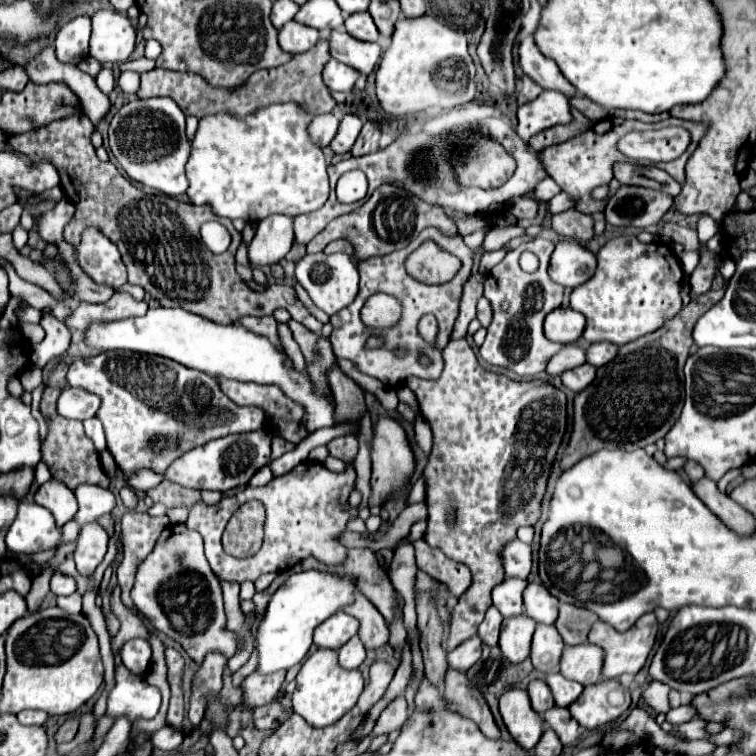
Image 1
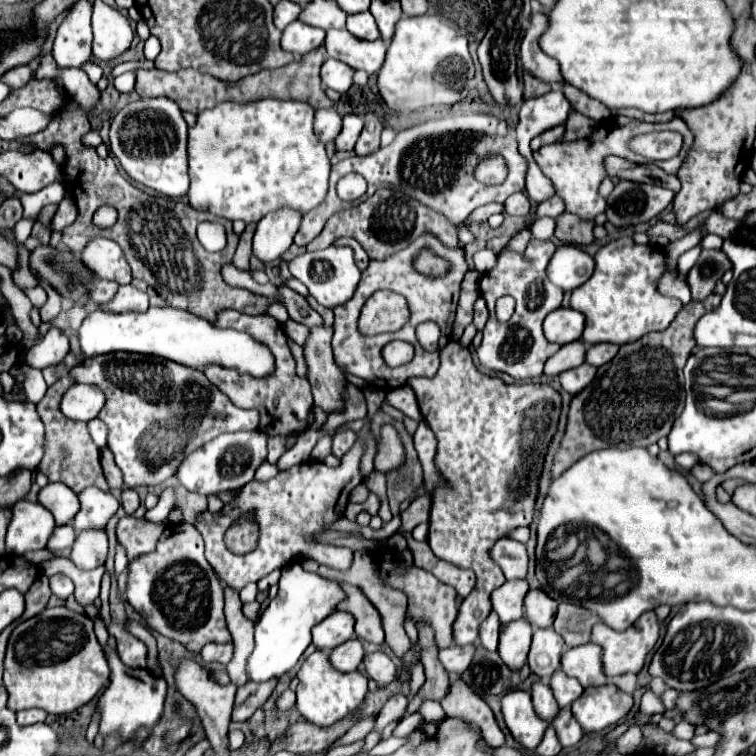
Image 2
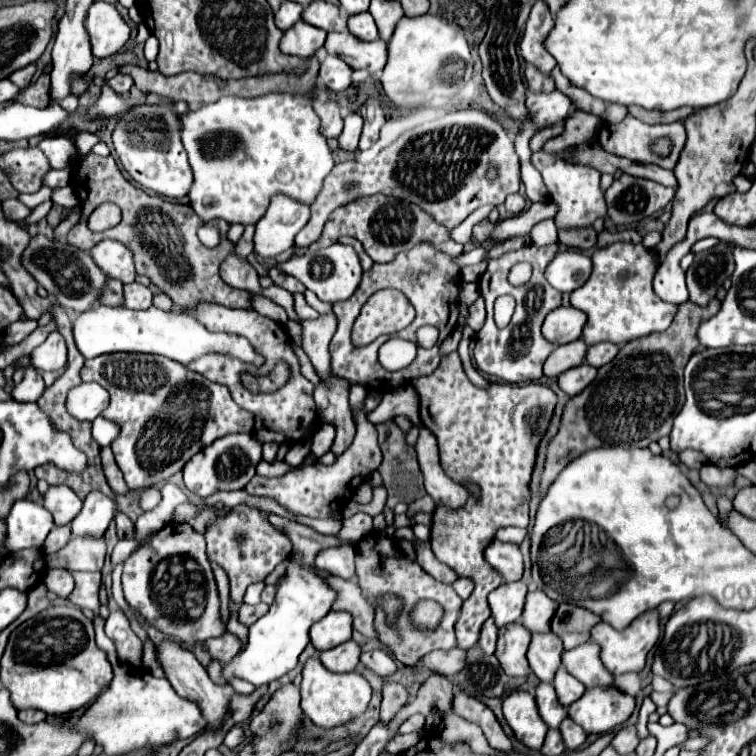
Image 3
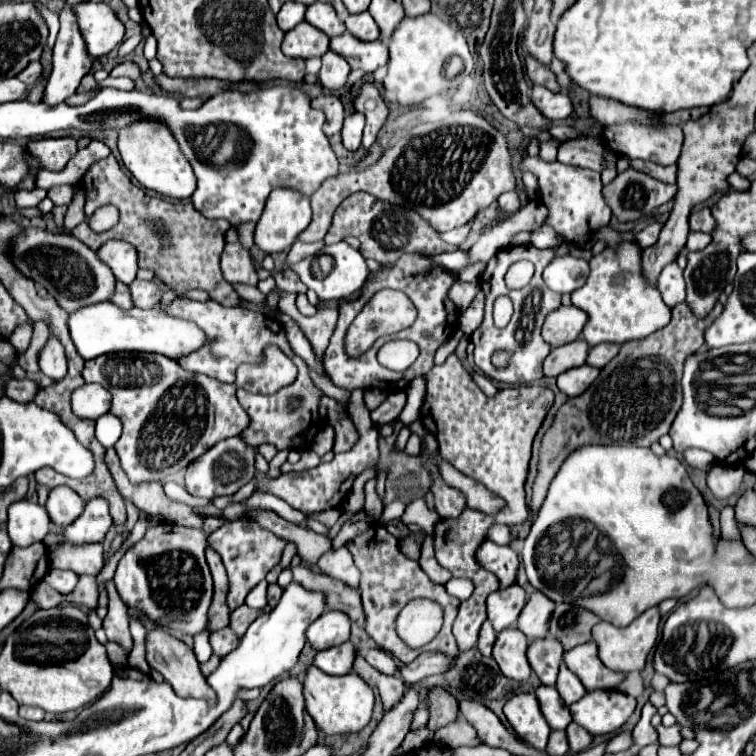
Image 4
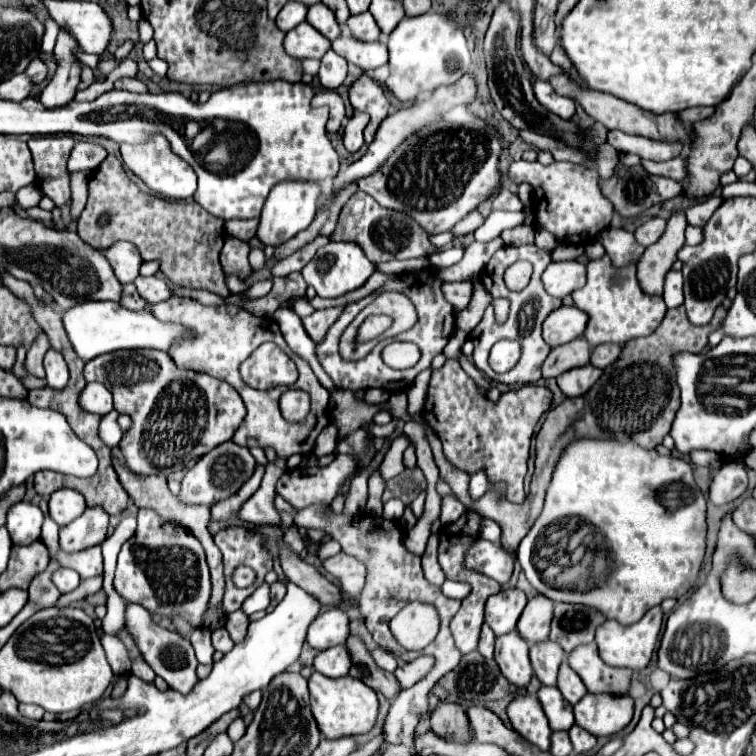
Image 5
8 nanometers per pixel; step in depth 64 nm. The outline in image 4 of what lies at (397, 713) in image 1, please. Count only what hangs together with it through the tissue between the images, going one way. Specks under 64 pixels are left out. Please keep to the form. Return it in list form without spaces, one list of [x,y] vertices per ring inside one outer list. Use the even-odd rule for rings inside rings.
[[[356,654],[356,660],[354,660],[354,668],[352,668],[354,674],[360,674],[360,678],[364,682],[368,682],[370,686],[378,688],[380,696],[382,696],[382,702],[384,702],[384,710],[390,710],[392,704],[400,702],[402,694],[404,694],[404,682],[396,676],[388,676],[388,674],[382,674],[382,672],[376,672],[366,660],[364,656]]]

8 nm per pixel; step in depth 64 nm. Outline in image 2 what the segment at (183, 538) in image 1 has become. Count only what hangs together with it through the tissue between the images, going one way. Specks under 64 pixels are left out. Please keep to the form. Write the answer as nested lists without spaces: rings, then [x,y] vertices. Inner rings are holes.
[[[192,524],[166,526],[156,550],[128,564],[126,600],[152,630],[182,642],[190,652],[200,652],[206,642],[230,642],[224,620],[224,590],[204,558],[204,540]]]

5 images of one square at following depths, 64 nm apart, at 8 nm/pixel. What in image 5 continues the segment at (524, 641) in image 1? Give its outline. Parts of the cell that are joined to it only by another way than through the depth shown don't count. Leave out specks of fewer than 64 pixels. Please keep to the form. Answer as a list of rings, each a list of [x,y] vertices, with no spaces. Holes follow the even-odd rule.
[[[516,630],[508,632],[508,636],[496,638],[496,662],[504,678],[518,688],[526,688],[532,680],[528,650],[530,646],[520,638]]]

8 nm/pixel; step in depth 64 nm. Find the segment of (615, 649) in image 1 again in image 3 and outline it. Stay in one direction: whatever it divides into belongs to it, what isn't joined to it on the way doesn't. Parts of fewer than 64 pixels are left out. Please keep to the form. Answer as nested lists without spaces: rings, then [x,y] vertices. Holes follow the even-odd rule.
[[[646,610],[644,614],[640,614],[628,628],[624,630],[614,630],[610,624],[600,622],[592,628],[592,640],[600,646],[600,658],[606,664],[606,668],[618,676],[618,674],[626,674],[626,672],[642,672],[644,662],[648,652],[652,650],[652,646],[656,644],[660,636],[660,616],[658,610]]]

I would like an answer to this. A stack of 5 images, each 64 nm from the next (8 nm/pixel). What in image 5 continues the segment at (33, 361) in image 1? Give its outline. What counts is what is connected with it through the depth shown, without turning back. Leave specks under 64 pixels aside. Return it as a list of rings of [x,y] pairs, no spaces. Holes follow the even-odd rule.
[[[50,348],[44,358],[44,368],[46,368],[46,386],[52,390],[64,390],[70,376],[62,354]]]

